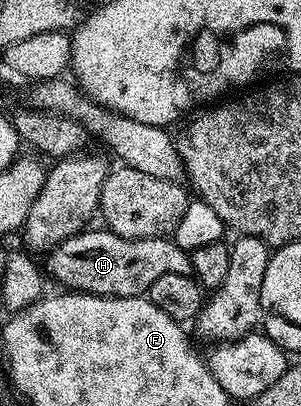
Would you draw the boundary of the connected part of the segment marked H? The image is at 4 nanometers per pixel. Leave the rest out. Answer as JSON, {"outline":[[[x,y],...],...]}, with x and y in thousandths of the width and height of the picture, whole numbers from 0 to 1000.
{"outline":[[[279,567],[163,621],[153,667],[213,712],[302,719],[312,729],[472,729],[545,675],[638,677],[635,623],[601,616],[578,589],[402,586],[362,567]]]}

